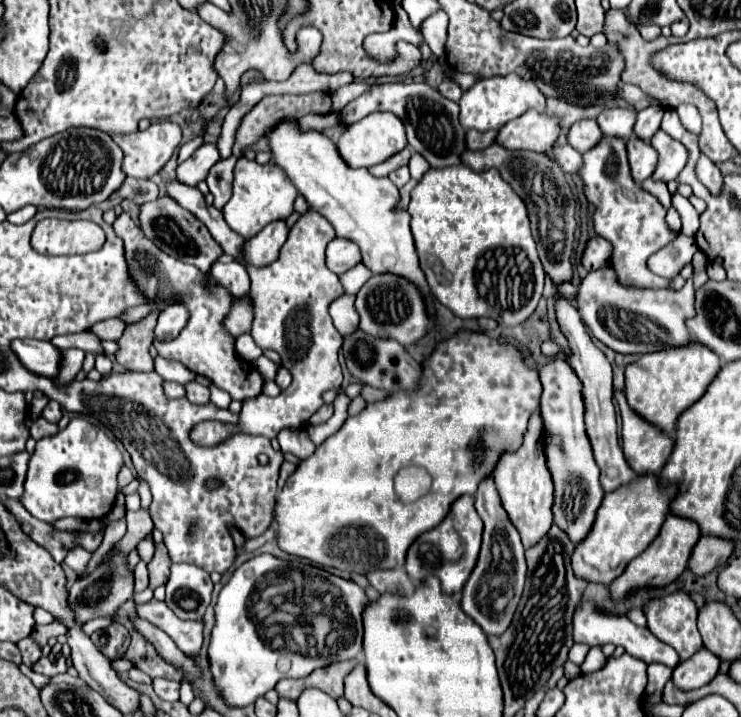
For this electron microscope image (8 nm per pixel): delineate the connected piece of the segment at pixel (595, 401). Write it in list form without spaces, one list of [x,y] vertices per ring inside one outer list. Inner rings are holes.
[[[557,293],[557,303],[555,303],[555,315],[557,315],[557,323],[561,333],[565,335],[567,343],[569,343],[569,355],[567,361],[571,365],[571,369],[577,373],[581,385],[583,385],[583,401],[585,401],[585,431],[589,435],[591,447],[593,447],[593,455],[595,461],[601,469],[601,485],[605,489],[605,493],[617,489],[623,483],[629,483],[635,477],[635,471],[629,467],[629,463],[623,457],[621,445],[619,445],[619,437],[617,437],[617,427],[615,427],[615,411],[613,411],[613,385],[611,385],[611,365],[607,361],[607,357],[603,355],[603,351],[599,351],[585,325],[579,319],[577,309],[573,307],[571,301],[567,301],[563,295]]]

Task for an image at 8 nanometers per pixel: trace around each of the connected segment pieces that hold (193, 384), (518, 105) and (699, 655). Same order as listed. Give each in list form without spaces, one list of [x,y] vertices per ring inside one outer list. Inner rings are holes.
[[[189,381],[185,383],[185,397],[191,401],[191,403],[197,403],[197,405],[203,405],[205,401],[209,401],[209,389],[197,381]]]
[[[497,75],[481,79],[469,91],[465,91],[459,101],[459,107],[461,107],[459,119],[465,129],[487,131],[487,129],[501,129],[505,123],[517,119],[529,109],[545,111],[545,95],[537,89],[537,85],[533,85],[533,81],[525,81],[517,75],[505,75],[505,77]]]
[[[699,649],[693,657],[681,661],[673,671],[673,681],[679,689],[697,689],[707,685],[719,671],[721,659],[709,649]]]

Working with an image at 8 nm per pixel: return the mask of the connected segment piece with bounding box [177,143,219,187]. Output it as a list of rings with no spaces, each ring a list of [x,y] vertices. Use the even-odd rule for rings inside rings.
[[[203,143],[187,161],[183,161],[177,167],[177,181],[197,187],[199,181],[205,181],[211,165],[215,165],[219,161],[219,151],[217,145],[211,143]]]

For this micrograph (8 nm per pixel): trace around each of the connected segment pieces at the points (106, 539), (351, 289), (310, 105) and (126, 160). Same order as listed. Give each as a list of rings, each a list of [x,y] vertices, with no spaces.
[[[125,517],[105,527],[103,541],[99,548],[93,553],[83,577],[88,576],[96,569],[103,555],[108,552],[114,543],[118,542],[125,535],[126,530],[127,525]]]
[[[359,263],[359,265],[355,265],[355,269],[347,271],[339,279],[341,279],[343,287],[345,287],[345,293],[357,295],[361,285],[365,285],[365,281],[369,281],[369,277],[371,277],[371,271],[367,271],[367,267],[363,267],[363,263]]]
[[[315,91],[315,93],[309,93],[309,95],[285,95],[285,97],[263,97],[253,109],[251,113],[247,113],[241,121],[241,125],[237,127],[237,133],[235,133],[235,143],[233,143],[233,155],[235,157],[241,157],[243,155],[243,149],[255,145],[259,139],[267,137],[269,135],[269,129],[273,129],[275,125],[279,125],[281,121],[285,119],[297,119],[297,117],[303,117],[307,113],[317,113],[317,115],[327,115],[331,113],[333,107],[331,107],[331,95],[329,93],[321,93],[321,91]]]
[[[169,119],[151,123],[149,129],[137,133],[109,133],[113,141],[123,149],[123,171],[127,177],[149,179],[153,177],[173,155],[181,143],[181,127]]]

